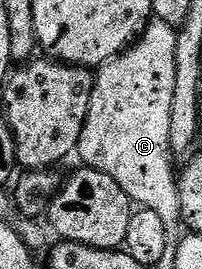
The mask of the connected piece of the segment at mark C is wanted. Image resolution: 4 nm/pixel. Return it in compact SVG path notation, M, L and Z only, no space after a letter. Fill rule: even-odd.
M156 20L150 21L148 25L140 31L139 37L128 48L121 51L116 58L105 62L101 66L96 67L95 77L93 79L93 91L91 92L91 108L87 108L87 120L83 124L83 132L79 136L79 144L75 151L76 157L81 157L86 167L91 170L98 170L107 176L111 176L111 180L115 180L115 184L119 184L119 188L123 188L123 192L127 192L127 196L142 210L150 210L155 212L155 216L159 216L159 220L163 220L163 228L167 228L170 236L177 234L177 226L182 225L181 220L181 201L179 200L179 188L177 187L178 171L173 170L175 159L173 153L169 150L169 137L171 136L171 99L175 96L175 40L177 32L175 27L166 22Z

